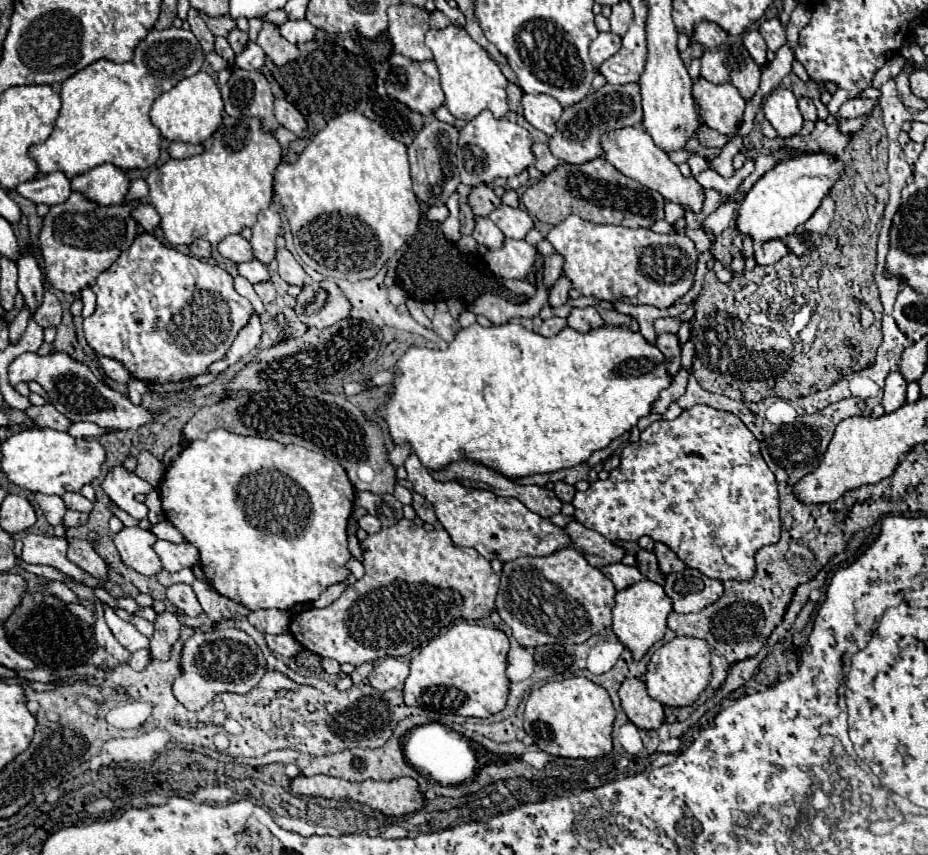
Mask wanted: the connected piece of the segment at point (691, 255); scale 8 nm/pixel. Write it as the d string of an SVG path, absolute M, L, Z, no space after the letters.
M569 216L561 224L553 226L547 234L553 248L565 258L563 274L573 282L573 288L583 296L595 296L599 300L621 300L627 304L651 304L657 308L673 306L693 284L695 264L699 252L693 242L681 234L655 234L647 228L625 228L611 224L591 224L579 216Z

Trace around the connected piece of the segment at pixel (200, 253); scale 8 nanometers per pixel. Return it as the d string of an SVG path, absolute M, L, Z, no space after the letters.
M195 240L193 244L189 244L189 250L193 252L193 256L197 258L209 258L211 256L211 244L207 240Z

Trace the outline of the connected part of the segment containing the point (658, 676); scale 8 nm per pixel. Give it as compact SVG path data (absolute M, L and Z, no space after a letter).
M679 636L657 648L647 664L645 684L651 698L665 706L689 706L711 682L711 652L707 640Z

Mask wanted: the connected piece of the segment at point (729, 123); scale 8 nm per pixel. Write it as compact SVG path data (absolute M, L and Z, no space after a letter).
M699 76L693 84L693 96L701 106L701 118L709 128L721 134L735 134L739 130L745 98L733 84L713 84Z

